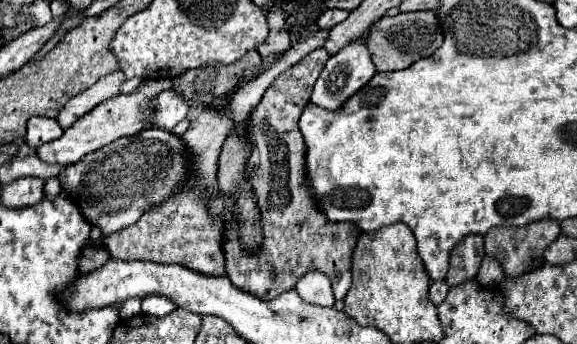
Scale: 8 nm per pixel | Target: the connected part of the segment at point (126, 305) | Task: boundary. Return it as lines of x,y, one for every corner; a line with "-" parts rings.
128,299
128,301
124,301
124,303
120,305
120,315
122,315
122,319
130,319
130,317
142,313
140,305
142,305
140,299

